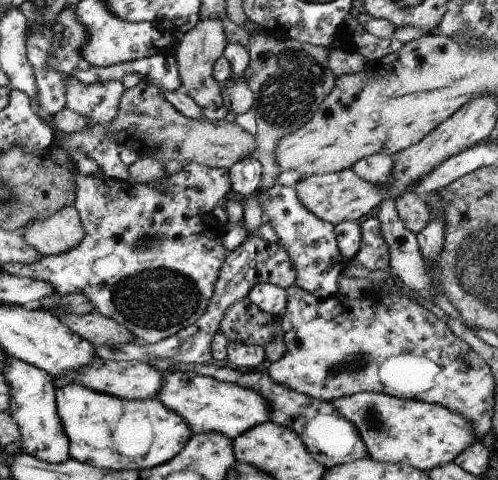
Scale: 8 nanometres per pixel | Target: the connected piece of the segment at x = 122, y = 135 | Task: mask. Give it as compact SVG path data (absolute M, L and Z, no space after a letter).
M141 80L136 87L125 89L120 97L116 118L110 123L110 133L116 144L139 151L142 157L148 156L165 164L176 160L180 164L200 163L210 168L229 170L242 159L255 156L256 141L252 134L232 121L208 121L190 119L176 110L164 97L159 87Z

